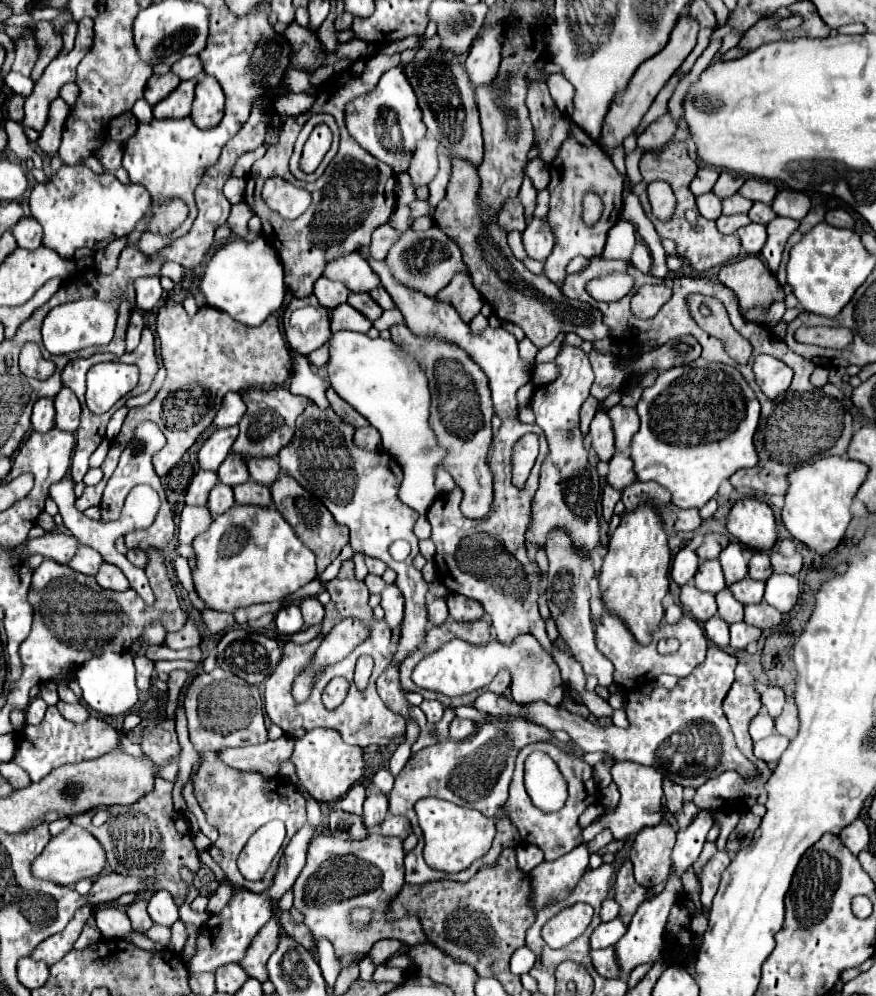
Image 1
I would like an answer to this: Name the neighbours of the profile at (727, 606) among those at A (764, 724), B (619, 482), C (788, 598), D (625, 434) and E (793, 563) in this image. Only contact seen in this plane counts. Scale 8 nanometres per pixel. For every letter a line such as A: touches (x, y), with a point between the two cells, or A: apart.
A: apart
B: apart
C: apart
D: apart
E: apart

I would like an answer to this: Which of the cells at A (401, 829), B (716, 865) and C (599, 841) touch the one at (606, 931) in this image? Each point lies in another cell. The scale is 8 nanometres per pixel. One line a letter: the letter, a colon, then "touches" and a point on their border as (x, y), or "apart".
A: apart
B: apart
C: apart

